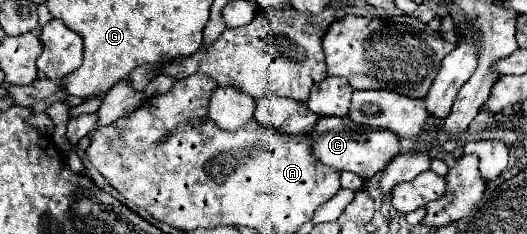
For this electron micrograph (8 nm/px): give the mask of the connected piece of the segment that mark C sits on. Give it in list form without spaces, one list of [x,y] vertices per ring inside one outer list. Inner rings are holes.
[[[324,116],[318,120],[312,132],[312,142],[314,142],[314,154],[318,160],[322,160],[326,166],[334,170],[348,170],[354,172],[362,178],[372,178],[376,172],[384,170],[386,164],[400,152],[400,138],[394,136],[390,130],[374,130],[366,128],[360,124],[354,124],[344,118],[334,118],[334,116]]]

